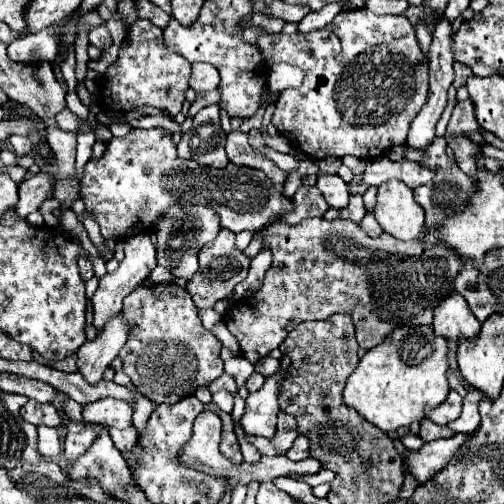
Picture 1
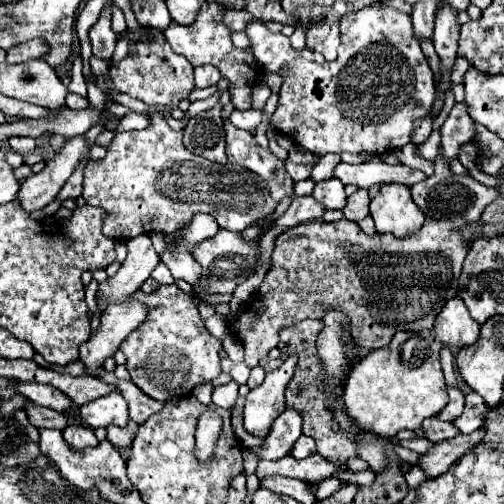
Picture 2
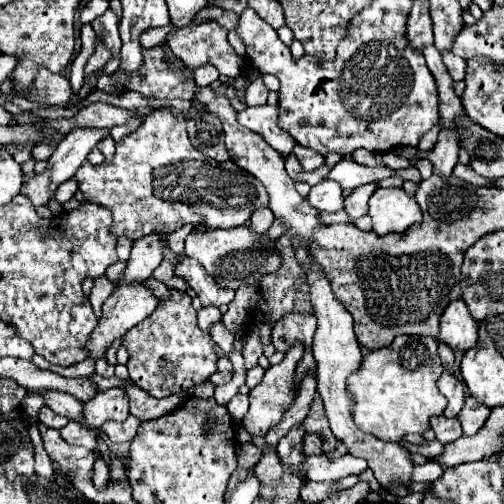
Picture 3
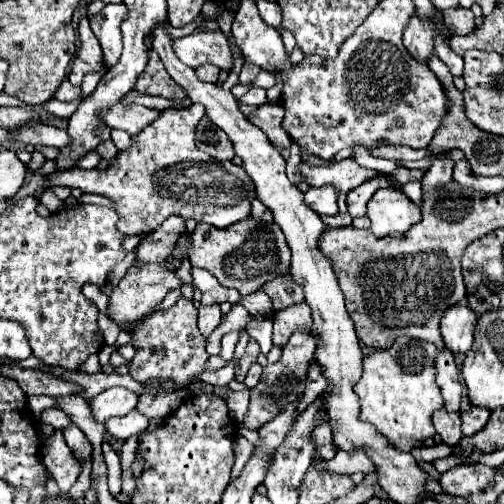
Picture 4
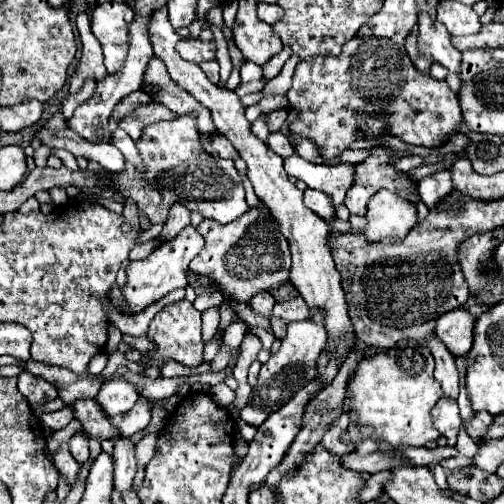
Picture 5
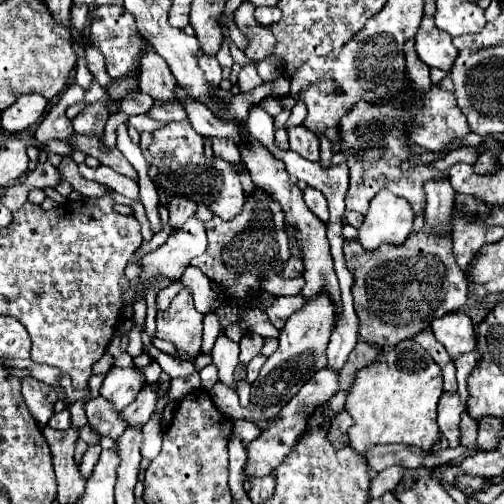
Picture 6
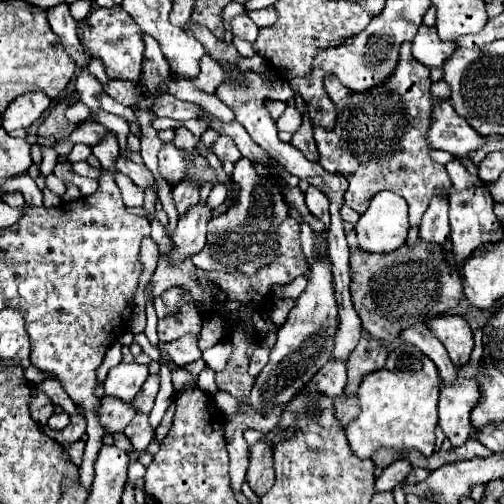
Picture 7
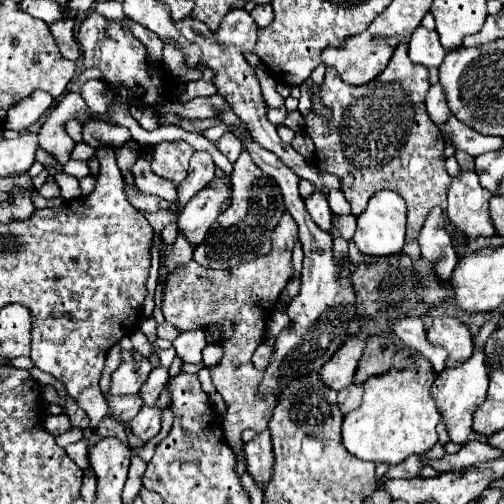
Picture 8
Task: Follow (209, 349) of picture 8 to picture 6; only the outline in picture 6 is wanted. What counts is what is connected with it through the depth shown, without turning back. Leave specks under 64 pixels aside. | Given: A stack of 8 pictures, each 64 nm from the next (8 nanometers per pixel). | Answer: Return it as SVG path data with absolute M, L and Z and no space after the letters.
M224 330L216 338L216 344L212 348L212 364L218 368L220 382L226 386L234 384L234 370L238 366L238 344L228 340Z

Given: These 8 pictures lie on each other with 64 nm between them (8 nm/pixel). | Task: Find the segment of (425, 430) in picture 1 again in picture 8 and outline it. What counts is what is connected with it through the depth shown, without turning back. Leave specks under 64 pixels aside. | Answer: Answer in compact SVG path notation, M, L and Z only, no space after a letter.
M478 348L474 350L472 358L466 364L462 364L460 368L446 368L434 380L432 394L436 398L436 404L440 408L442 420L446 424L446 430L448 430L448 436L452 442L464 444L468 440L468 436L472 432L472 414L486 400L486 390L488 390L488 372L486 372L486 364L484 364L484 352Z

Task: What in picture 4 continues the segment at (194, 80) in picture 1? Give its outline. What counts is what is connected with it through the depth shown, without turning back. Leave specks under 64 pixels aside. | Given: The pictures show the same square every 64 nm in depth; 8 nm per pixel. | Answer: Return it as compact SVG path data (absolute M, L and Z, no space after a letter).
M202 64L196 68L196 76L200 76L200 80L208 80L208 82L218 82L218 68L212 64Z

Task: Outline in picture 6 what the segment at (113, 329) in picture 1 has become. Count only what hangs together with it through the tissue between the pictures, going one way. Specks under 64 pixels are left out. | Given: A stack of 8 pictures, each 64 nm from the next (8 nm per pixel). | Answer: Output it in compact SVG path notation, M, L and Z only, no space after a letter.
M190 218L180 232L170 234L166 244L138 260L138 266L142 266L138 294L144 298L148 288L152 288L154 282L158 282L158 278L180 282L184 270L190 266L190 260L204 254L204 250L204 224L198 218Z

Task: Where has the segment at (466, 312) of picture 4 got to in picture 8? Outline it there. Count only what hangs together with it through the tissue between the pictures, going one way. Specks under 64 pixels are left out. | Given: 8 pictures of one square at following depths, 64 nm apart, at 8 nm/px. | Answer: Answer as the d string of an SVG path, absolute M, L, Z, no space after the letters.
M450 316L434 318L428 326L428 340L448 350L450 368L456 368L456 364L464 364L464 360L468 360L468 356L472 356L474 352L468 326L458 318L450 318Z

